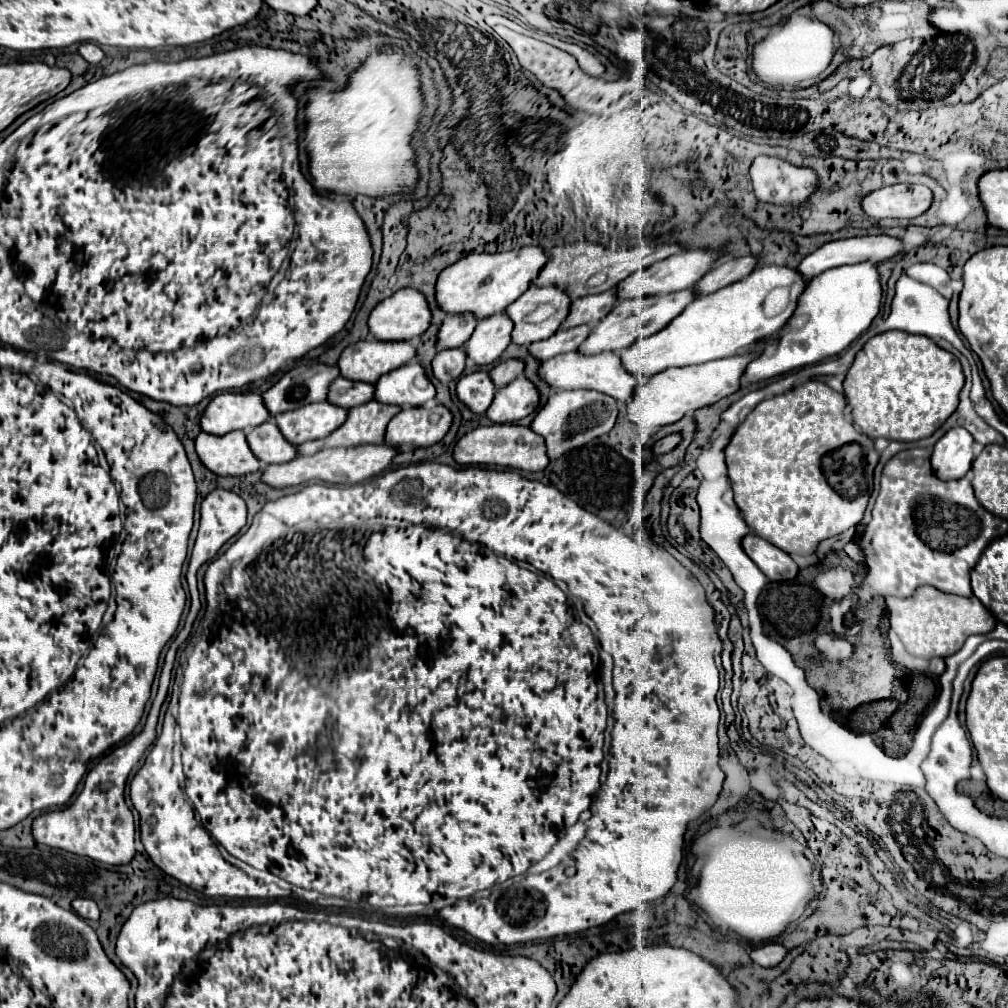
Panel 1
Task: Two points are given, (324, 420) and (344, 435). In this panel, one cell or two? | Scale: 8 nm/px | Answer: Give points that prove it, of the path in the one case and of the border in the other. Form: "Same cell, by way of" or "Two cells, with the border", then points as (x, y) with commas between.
Two cells, with the border (296, 447), (308, 441), (325, 438), (333, 430), (337, 430), (347, 419), (348, 411)

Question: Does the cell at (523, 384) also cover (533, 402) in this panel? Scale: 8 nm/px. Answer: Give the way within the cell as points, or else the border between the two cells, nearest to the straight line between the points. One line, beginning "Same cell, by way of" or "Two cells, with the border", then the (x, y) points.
Same cell, by way of (528, 394)

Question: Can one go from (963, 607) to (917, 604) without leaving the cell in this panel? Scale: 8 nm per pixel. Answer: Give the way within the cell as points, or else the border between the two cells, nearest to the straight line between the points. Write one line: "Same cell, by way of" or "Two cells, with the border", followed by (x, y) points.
Same cell, by way of (931, 604)

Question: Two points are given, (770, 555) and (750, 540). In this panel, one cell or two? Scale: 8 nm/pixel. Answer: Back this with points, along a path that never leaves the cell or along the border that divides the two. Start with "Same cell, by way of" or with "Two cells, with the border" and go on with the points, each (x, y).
Same cell, by way of (760, 545)

